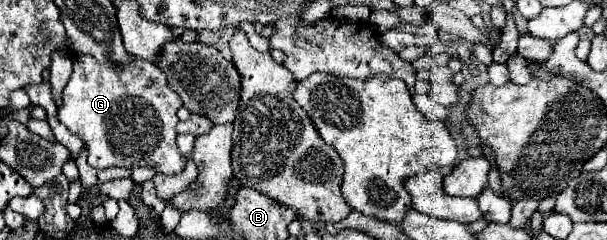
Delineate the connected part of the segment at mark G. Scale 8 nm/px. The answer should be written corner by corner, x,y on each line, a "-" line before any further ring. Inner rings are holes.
75,55
71,79
63,89
63,105
57,111
59,121
77,137
83,139
83,143
89,149
89,165
95,169
107,169
107,167
151,167
157,173
165,175
179,175
185,169
185,157
177,149
177,131
175,125
177,109
181,107
181,99
167,87
165,75
149,61
135,59
133,63
125,67
115,67
111,63
99,63
89,55
-
153,81
151,87
147,83

